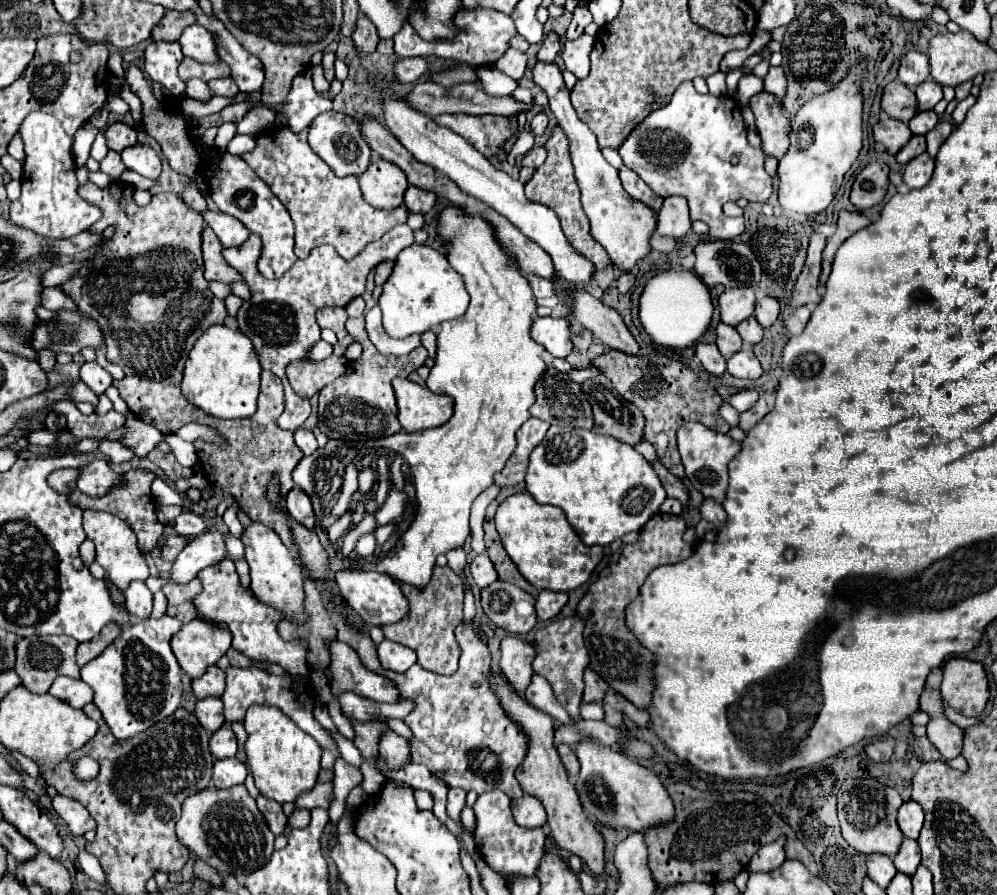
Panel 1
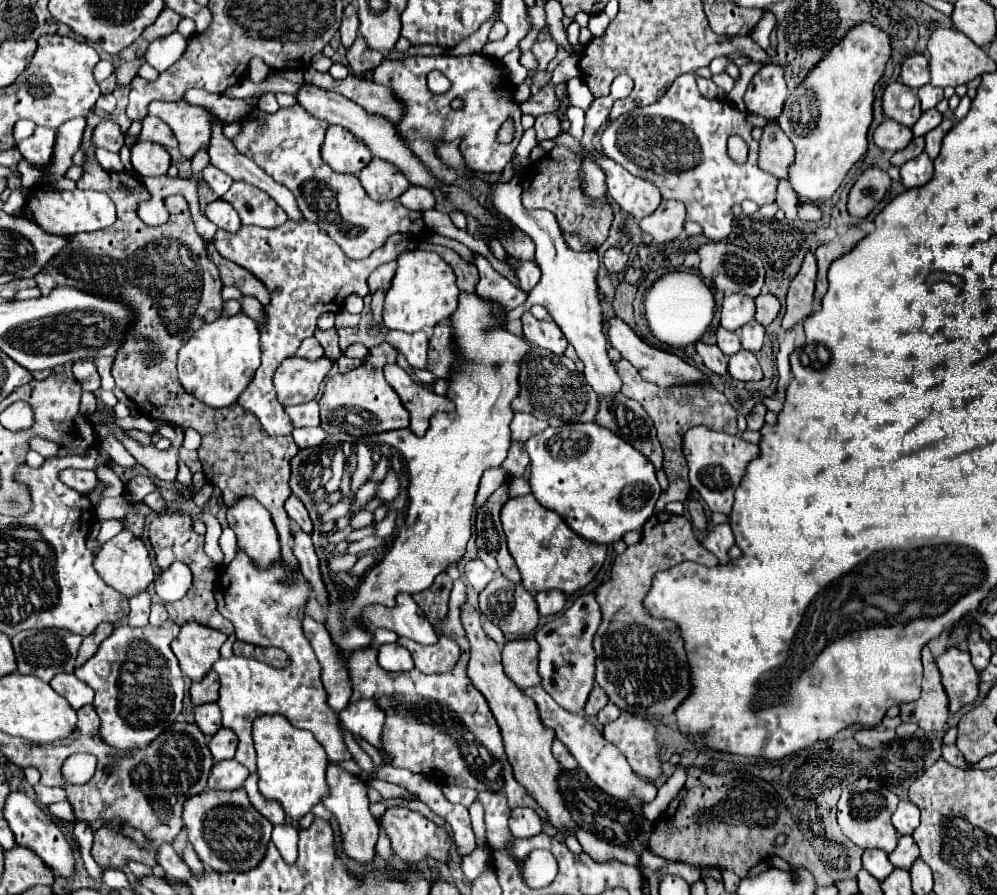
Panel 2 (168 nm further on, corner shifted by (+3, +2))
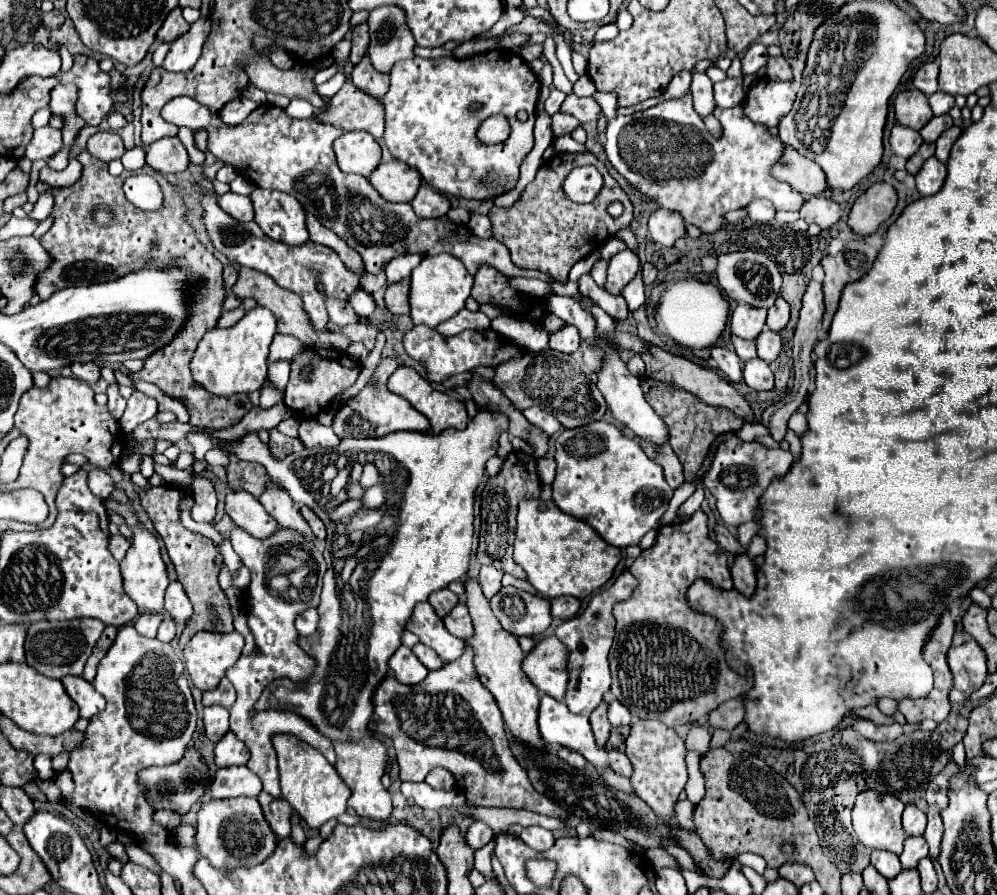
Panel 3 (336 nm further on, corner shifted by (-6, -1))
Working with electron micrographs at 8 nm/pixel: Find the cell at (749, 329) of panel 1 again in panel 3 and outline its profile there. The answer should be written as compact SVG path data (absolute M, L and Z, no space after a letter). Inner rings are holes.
M765 328L761 332L761 336L755 340L757 342L757 352L759 352L759 358L765 360L765 362L773 362L777 360L781 348L783 348L783 342L781 342L781 336L777 332L771 332L769 328Z

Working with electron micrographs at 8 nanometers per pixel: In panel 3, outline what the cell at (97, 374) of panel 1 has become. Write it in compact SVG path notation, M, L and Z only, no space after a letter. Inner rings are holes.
M73 362L71 366L71 372L75 374L75 378L79 378L79 380L83 380L83 382L97 382L99 378L101 378L101 374L99 374L99 366L95 364L95 362Z

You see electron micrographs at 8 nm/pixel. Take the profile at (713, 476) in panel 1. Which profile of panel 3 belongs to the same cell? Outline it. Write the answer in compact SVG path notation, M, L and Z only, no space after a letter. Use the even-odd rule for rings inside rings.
M729 438L719 444L711 470L705 474L703 484L717 500L717 510L721 520L727 526L737 528L739 524L755 520L759 498L773 482L773 478L781 478L793 464L791 452L785 450L769 450L759 442L743 442L739 438Z

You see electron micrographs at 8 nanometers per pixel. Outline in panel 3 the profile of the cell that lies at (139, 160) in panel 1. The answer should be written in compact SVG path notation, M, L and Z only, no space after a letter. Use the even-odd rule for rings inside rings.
M161 138L147 148L147 164L157 172L183 172L189 166L189 154L179 138Z

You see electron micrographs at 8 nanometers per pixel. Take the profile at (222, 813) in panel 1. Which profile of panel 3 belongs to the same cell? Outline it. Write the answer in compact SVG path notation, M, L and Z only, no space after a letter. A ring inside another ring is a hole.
M257 798L209 800L197 814L197 850L215 868L251 868L273 854L277 840L263 818Z

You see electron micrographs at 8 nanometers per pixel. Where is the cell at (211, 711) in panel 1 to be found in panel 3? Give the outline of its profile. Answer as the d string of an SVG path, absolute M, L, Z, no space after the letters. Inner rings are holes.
M221 706L205 708L205 734L211 742L219 742L229 732L229 710Z

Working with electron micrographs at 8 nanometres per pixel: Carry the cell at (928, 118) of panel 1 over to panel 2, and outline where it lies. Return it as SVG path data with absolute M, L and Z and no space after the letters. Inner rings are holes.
M928 109L928 111L924 111L922 117L916 121L916 125L912 127L912 131L914 131L916 137L918 137L918 135L926 135L926 133L932 131L934 127L938 127L940 121L942 121L942 115L940 115L936 109Z

